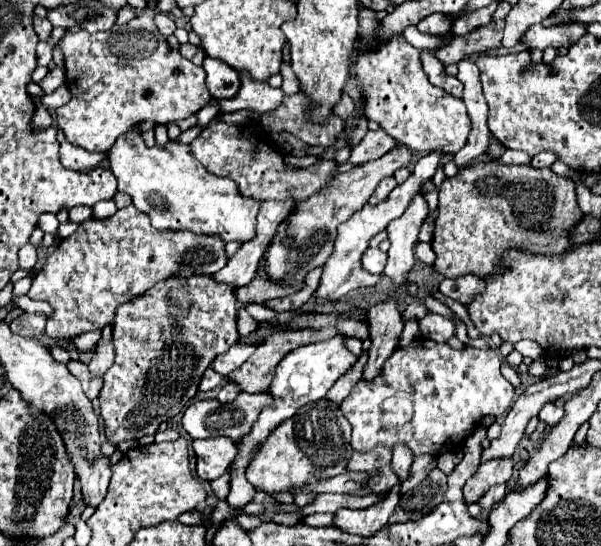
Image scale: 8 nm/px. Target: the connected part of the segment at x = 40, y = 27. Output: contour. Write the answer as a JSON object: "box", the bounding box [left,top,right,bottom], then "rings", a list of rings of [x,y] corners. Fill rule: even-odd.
{"box":[33,18,53,40],"rings":[[[33,18],[33,24],[35,24],[35,32],[37,32],[37,36],[39,36],[39,40],[49,40],[49,36],[51,36],[51,30],[53,30],[53,26],[51,26],[51,22],[49,20],[45,20],[45,18]]]}

